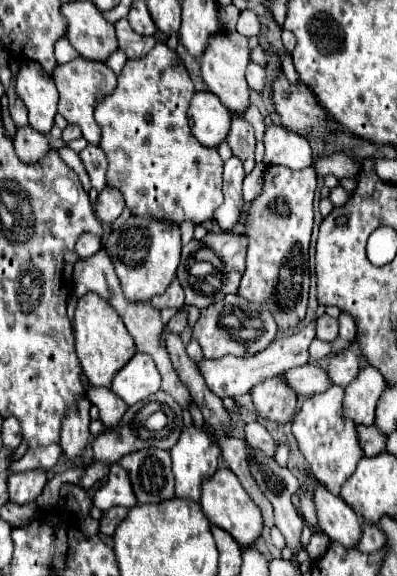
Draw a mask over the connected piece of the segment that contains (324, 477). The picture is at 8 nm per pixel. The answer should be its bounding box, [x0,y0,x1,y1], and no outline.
[292,386,362,494]

